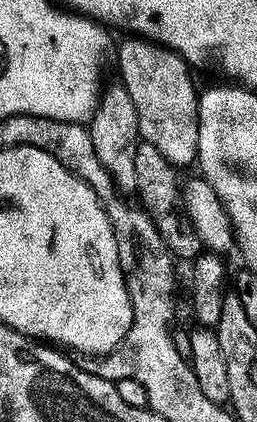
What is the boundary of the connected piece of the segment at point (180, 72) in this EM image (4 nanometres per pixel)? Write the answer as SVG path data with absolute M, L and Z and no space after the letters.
M128 38L120 48L122 87L130 94L138 110L138 126L143 143L158 146L170 163L181 170L195 165L200 158L200 92L192 81L193 69L176 52L143 38Z

